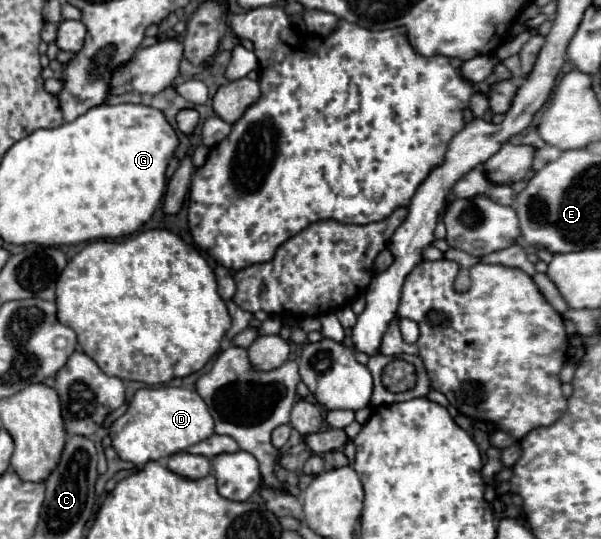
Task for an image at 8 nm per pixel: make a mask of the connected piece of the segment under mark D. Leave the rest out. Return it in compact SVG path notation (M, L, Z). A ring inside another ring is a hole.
M159 386L137 390L133 400L129 402L129 410L113 422L109 436L121 460L133 462L135 466L143 466L151 460L167 458L209 438L213 434L213 428L213 416L205 400L197 394L197 390Z

